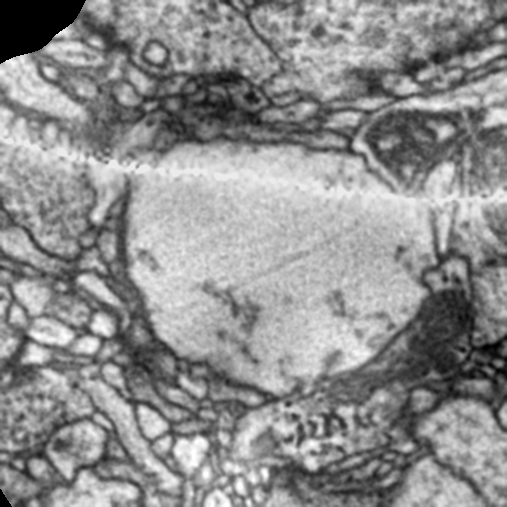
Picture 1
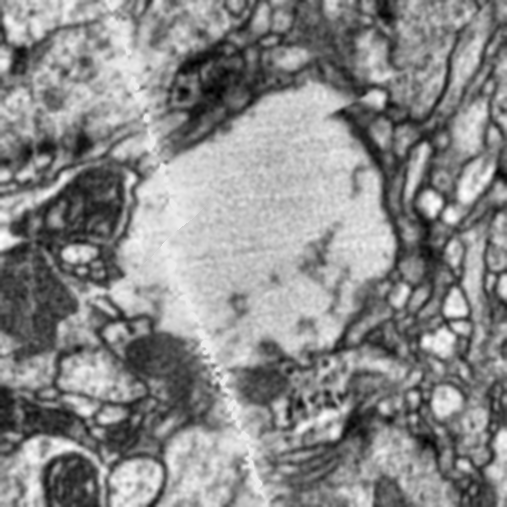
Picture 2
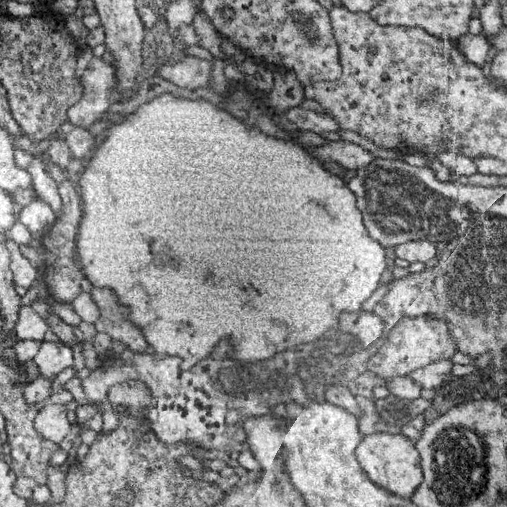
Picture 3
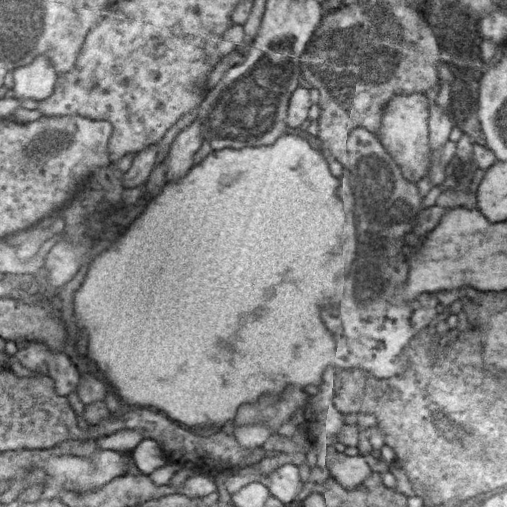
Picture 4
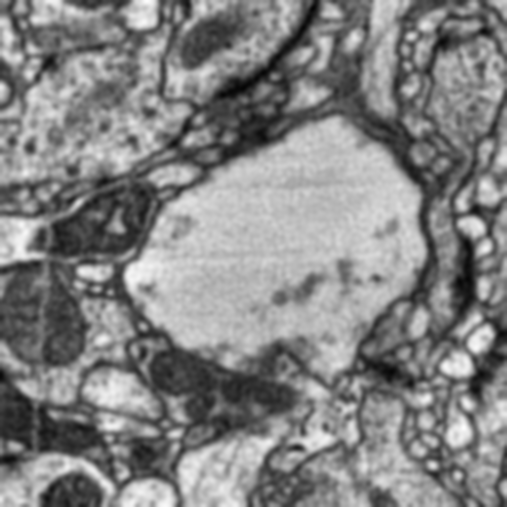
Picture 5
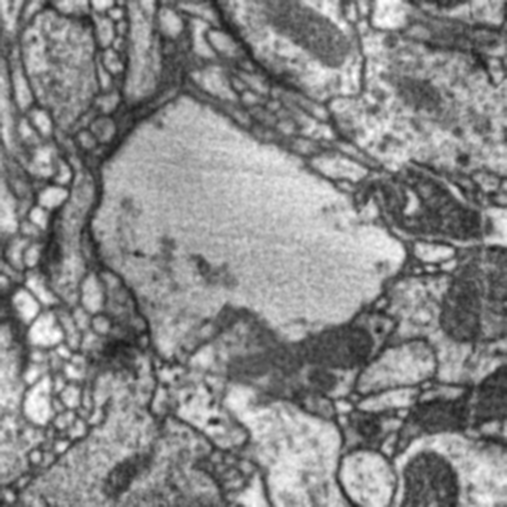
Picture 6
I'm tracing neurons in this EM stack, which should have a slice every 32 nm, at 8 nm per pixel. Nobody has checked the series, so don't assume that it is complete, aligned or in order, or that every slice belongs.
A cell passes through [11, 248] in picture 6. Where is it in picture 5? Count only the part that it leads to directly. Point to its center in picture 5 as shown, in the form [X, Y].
[499, 294]

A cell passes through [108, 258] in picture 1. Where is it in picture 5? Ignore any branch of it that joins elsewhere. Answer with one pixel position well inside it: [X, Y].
[422, 153]

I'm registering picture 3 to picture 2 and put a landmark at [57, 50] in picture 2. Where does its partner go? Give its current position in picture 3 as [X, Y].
[418, 48]

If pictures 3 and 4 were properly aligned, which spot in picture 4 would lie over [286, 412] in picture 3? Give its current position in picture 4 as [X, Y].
[413, 247]

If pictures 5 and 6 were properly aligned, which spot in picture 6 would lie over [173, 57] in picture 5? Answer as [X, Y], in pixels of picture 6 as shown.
[353, 56]

